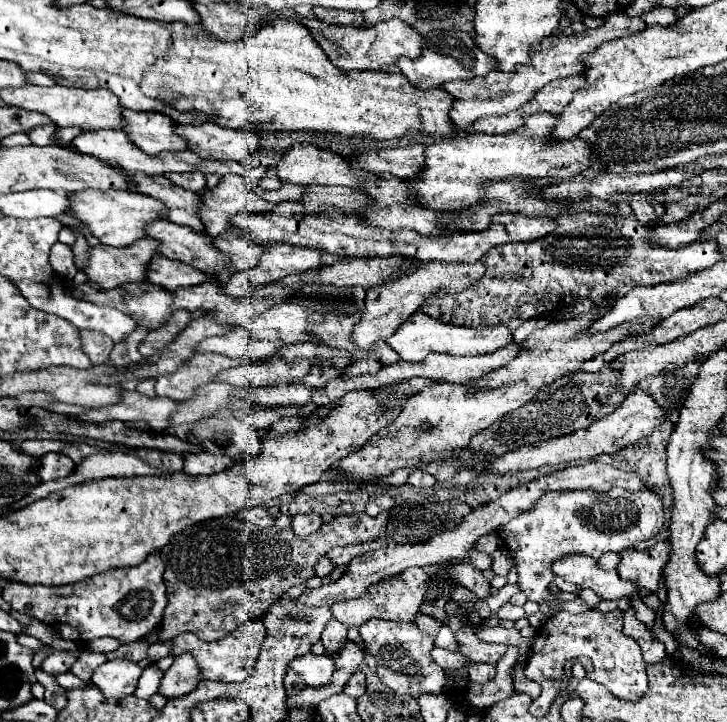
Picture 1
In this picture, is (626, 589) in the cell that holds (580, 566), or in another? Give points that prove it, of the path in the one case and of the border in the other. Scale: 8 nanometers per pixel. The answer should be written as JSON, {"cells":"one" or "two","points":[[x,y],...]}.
{"cells":"one","points":[[603,579]]}

